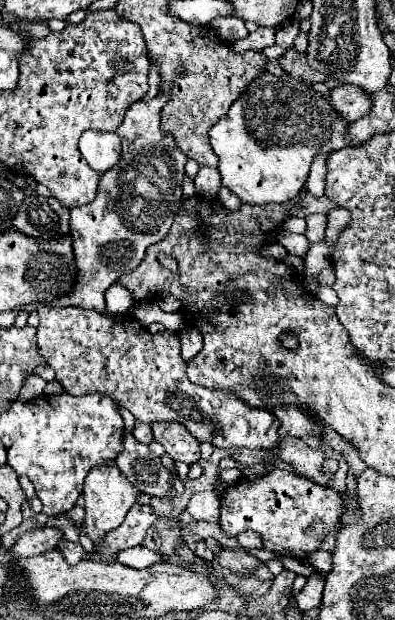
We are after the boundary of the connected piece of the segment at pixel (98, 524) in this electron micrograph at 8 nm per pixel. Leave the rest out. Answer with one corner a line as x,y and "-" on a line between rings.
111,464
95,466
95,470
87,474
83,496
85,496
85,532
93,542
101,542
109,530
121,526
129,508
137,504
137,496
141,496
141,492
135,490
135,486
127,482
127,478
123,478
117,464

